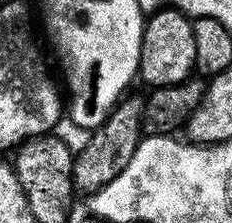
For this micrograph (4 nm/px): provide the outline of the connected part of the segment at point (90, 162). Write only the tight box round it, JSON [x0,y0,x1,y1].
[73,93,146,193]

